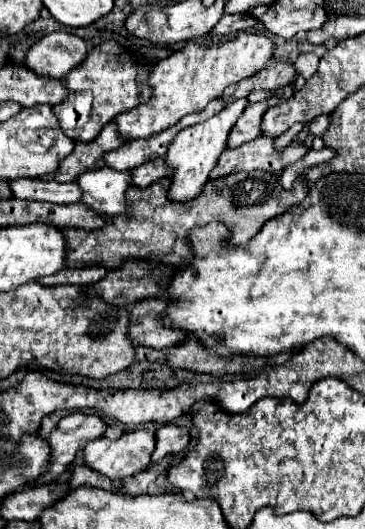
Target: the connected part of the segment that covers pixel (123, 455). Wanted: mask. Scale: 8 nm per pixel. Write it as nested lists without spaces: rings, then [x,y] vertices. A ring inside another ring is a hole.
[[[135,429],[123,433],[119,439],[111,441],[107,437],[97,437],[89,441],[83,449],[85,463],[107,475],[109,479],[125,479],[143,471],[151,463],[151,453],[155,449],[155,435],[147,429]]]

